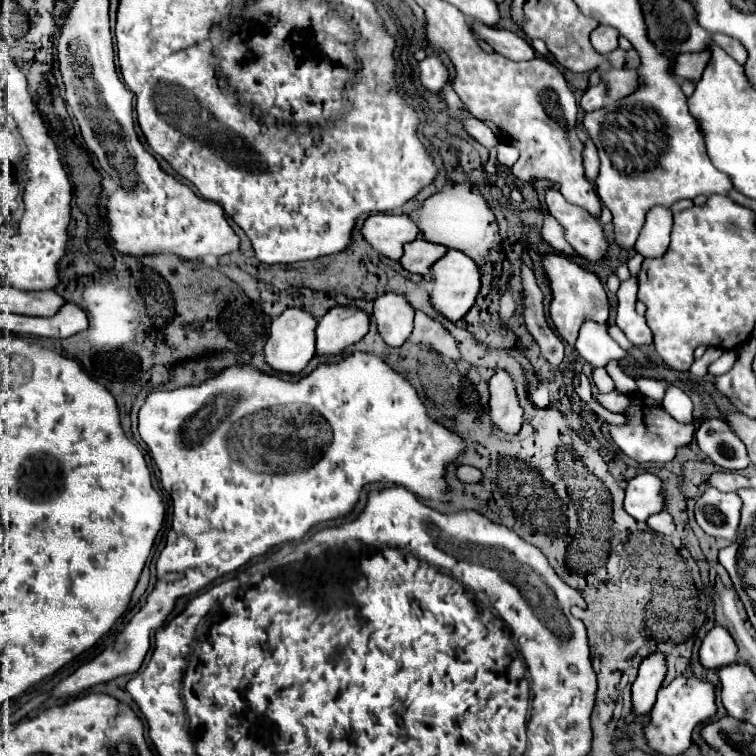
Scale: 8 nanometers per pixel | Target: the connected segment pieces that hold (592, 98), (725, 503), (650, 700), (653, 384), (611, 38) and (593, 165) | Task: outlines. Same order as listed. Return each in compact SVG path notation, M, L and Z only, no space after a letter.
M598 83L596 87L590 87L586 89L586 93L582 95L582 101L580 101L580 107L590 113L590 111L596 111L604 105L604 97L606 97L606 91L604 91L604 85Z
M708 487L694 507L696 523L712 537L736 541L740 507L742 501L736 493L722 493L714 487Z
M654 653L642 661L638 677L632 685L632 713L634 715L650 713L656 701L656 693L664 681L664 675L666 675L664 655Z
M638 377L636 379L636 385L638 385L638 391L656 399L656 401L662 401L662 395L664 395L664 389L666 389L666 381L658 381L658 379L646 379L646 377Z
M598 25L592 35L590 35L590 43L596 51L600 51L602 55L614 51L618 47L618 31L614 27L608 27L608 25Z
M588 139L586 145L584 145L584 169L586 169L586 177L588 177L588 181L596 181L598 167L600 167L598 151L596 151L594 143Z

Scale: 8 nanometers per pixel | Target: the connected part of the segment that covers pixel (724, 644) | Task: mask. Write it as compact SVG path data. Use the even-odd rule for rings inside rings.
M716 625L712 627L700 647L700 663L708 669L720 669L726 665L732 665L736 661L736 643L730 637L730 633Z

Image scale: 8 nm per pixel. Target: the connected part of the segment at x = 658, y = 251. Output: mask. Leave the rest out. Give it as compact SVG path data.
M654 207L646 215L646 223L634 243L642 257L660 257L668 249L672 229L672 211L668 207Z

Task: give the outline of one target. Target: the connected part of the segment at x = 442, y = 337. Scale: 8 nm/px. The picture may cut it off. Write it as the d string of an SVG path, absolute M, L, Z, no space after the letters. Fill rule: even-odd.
M420 311L414 317L414 331L410 335L410 343L428 347L428 349L440 353L442 357L450 357L452 361L460 359L454 337L440 323L432 321L430 317L426 317Z

